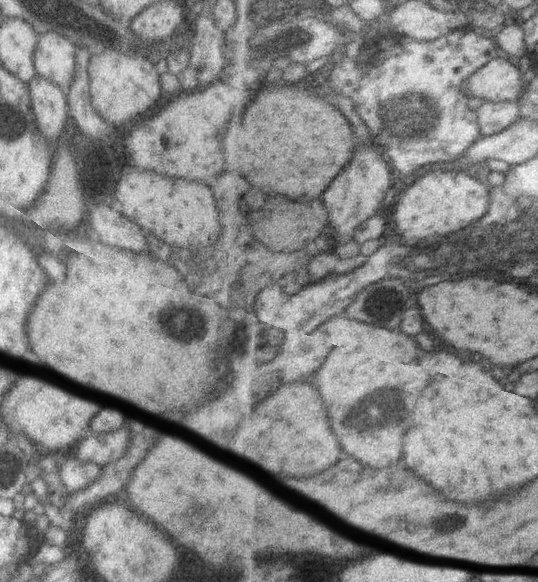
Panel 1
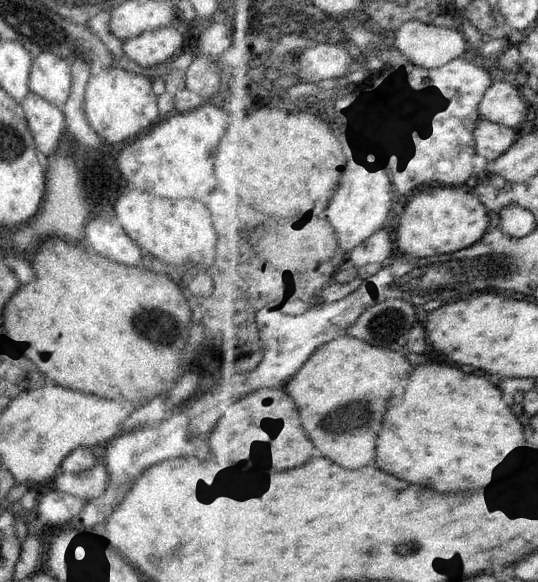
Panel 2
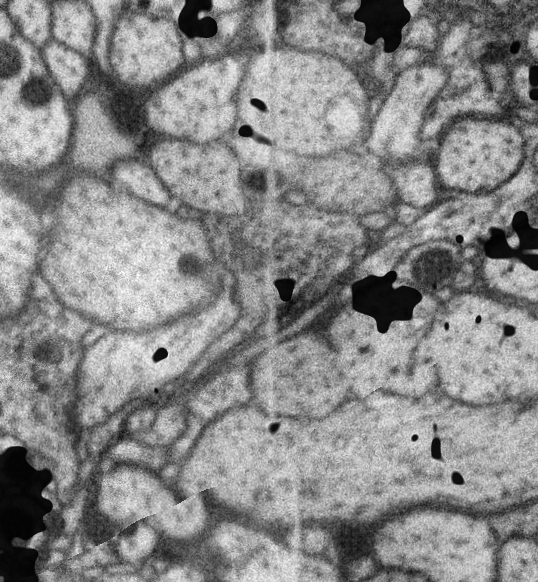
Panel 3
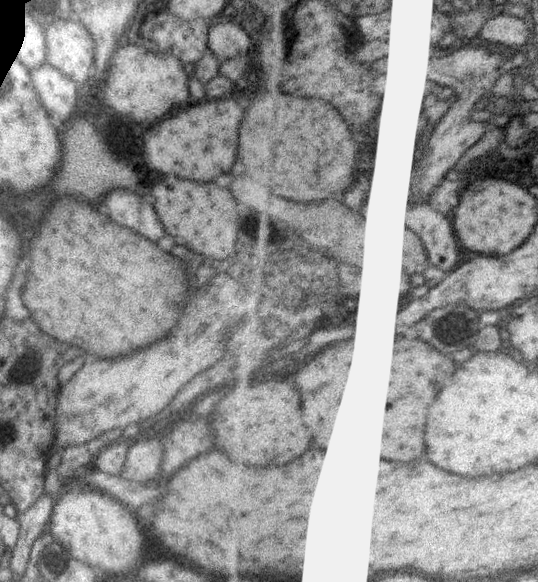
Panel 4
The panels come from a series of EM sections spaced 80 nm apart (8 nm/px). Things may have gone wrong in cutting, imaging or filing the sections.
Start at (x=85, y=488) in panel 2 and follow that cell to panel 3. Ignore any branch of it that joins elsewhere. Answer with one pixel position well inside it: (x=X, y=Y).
(x=171, y=422)

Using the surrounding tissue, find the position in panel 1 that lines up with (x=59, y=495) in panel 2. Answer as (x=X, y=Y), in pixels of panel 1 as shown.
(x=90, y=457)

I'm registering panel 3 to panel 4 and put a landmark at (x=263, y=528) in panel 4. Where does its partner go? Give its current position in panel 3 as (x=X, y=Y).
(x=325, y=470)

